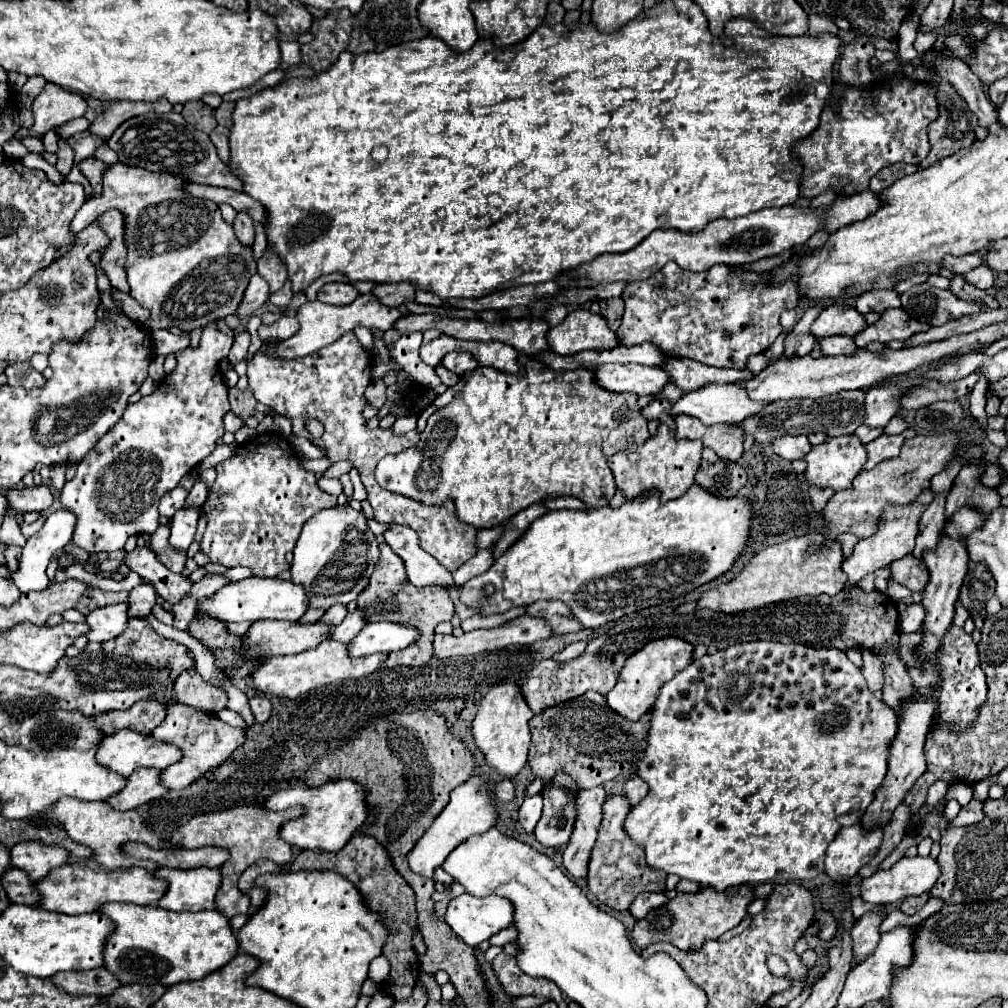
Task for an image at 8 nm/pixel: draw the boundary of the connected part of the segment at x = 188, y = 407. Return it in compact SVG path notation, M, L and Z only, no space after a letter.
M210 321L210 325L202 329L200 345L196 349L188 347L176 353L176 369L158 383L154 393L142 397L134 405L128 405L122 419L78 463L74 479L66 481L64 489L60 491L60 503L64 509L76 515L72 543L84 549L90 557L102 551L110 553L122 549L130 535L154 533L154 529L158 529L158 501L162 495L174 489L186 473L190 473L214 451L216 439L224 435L222 415L230 411L228 387L224 385L218 363L228 355L232 343L234 337L222 333L216 321Z

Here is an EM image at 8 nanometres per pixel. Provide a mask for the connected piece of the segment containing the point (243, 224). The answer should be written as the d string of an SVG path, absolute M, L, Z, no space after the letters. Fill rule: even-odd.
M238 213L236 221L234 221L234 233L240 239L240 243L244 243L248 247L254 245L254 225L246 213Z

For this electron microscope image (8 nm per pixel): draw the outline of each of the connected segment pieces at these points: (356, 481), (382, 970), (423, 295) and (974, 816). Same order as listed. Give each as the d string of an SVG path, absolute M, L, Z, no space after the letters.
M355 467L351 469L349 476L354 488L352 497L354 497L354 499L358 499L358 501L366 499L366 489L364 489L364 485L362 485L359 473Z
M383 954L373 959L369 965L369 978L376 983L383 983L388 978L390 963Z
M416 291L416 301L422 303L422 305L444 305L444 307L450 307L442 299L438 299L434 293L426 293L426 291Z
M974 801L974 805L972 803L968 803L966 807L964 807L964 825L970 825L970 823L978 823L980 819L982 819L982 803L980 801Z

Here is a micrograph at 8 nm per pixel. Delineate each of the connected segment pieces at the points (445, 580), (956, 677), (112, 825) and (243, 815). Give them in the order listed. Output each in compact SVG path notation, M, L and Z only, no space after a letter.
M394 523L388 531L384 531L384 539L390 545L390 549L398 557L402 557L408 579L416 587L454 583L450 571L444 569L438 561L434 561L434 557L430 557L430 553L426 553L420 547L418 535L410 527Z
M952 625L948 629L948 633L944 635L944 643L942 649L938 651L938 669L932 669L928 663L924 667L918 667L914 663L912 651L914 645L918 645L920 641L920 631L912 633L912 635L904 635L900 633L900 655L908 667L908 673L914 681L914 685L926 693L930 691L930 687L934 685L934 675L942 677L942 685L940 685L940 697L938 697L938 711L936 711L936 721L946 721L946 723L956 723L954 729L966 729L978 715L978 707L986 701L986 673L982 671L980 665L980 657L978 657L978 647L972 641L972 637L962 629Z
M64 797L62 801L56 801L52 805L52 809L46 809L46 813L42 813L44 821L58 821L64 831L68 833L68 837L88 849L92 849L92 859L102 865L104 869L118 869L118 867L130 867L130 865L140 865L148 871L154 871L158 865L152 861L136 861L136 859L128 859L124 855L120 855L120 845L122 843L144 843L150 847L168 847L164 845L164 841L158 839L156 833L148 831L142 825L142 819L136 811L114 811L110 805L106 805L104 801L98 803L84 803L72 797Z
M258 805L234 807L234 809L218 811L218 813L204 813L204 815L192 817L186 825L182 825L174 833L174 839L170 839L170 843L174 847L184 847L184 849L212 845L212 847L222 847L230 853L228 861L222 863L222 867L218 867L220 875L222 875L222 885L216 893L216 911L222 913L224 917L232 919L234 915L248 915L250 913L250 897L240 893L240 889L238 889L238 877L246 867L256 863L258 859L272 859L280 867L292 861L292 857L294 857L292 847L286 841L278 839L278 829L284 821L294 819L298 815L302 815L300 807L272 813L272 811L264 811Z

